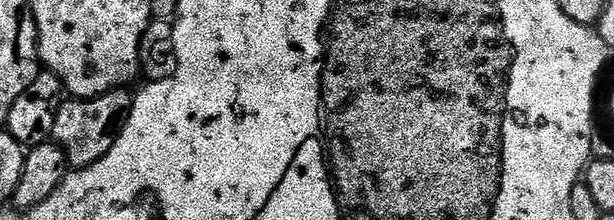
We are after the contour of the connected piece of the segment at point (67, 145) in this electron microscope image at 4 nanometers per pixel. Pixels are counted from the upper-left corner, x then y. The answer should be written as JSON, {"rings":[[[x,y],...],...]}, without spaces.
{"rings":[[[120,89],[92,99],[71,97],[60,105],[53,139],[65,153],[67,162],[72,168],[93,165],[101,161],[101,157],[105,157],[109,149],[113,149],[119,130],[123,128],[131,112],[132,98],[130,90]]]}

